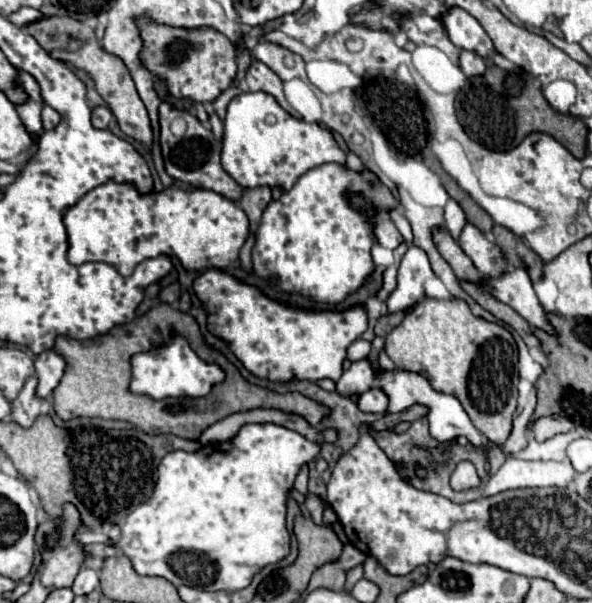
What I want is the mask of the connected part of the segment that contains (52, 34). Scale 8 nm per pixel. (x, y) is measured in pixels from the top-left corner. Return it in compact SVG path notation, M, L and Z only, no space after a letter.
M43 16L35 22L31 22L29 26L25 26L25 30L39 42L39 46L51 58L55 58L55 60L59 60L71 68L87 72L95 82L95 90L101 94L105 104L115 114L121 132L127 134L129 138L141 142L143 146L151 148L151 144L153 144L151 120L149 120L149 114L147 114L143 100L137 94L137 88L131 80L131 74L129 74L129 70L121 58L115 58L115 54L107 54L101 48L99 40L95 36L95 30L91 26L87 26L85 22L79 22L71 16Z

